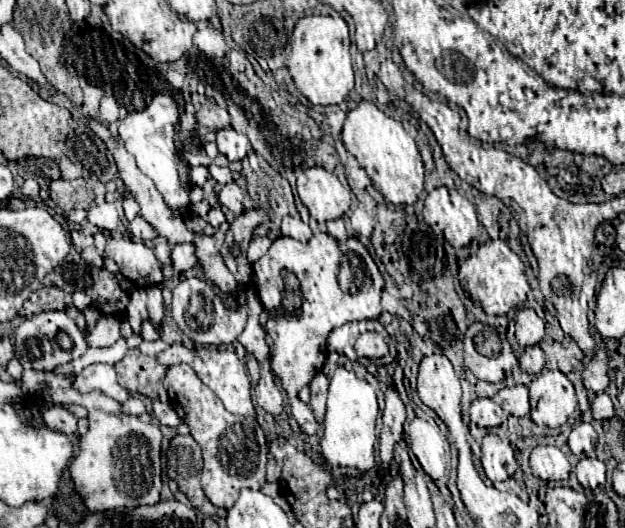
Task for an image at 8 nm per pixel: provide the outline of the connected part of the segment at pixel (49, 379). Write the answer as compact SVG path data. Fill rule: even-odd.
M24 371L22 375L22 391L24 393L40 393L49 404L76 404L84 405L88 409L88 421L90 421L90 429L86 435L80 437L80 445L78 445L78 455L74 457L74 461L70 463L70 473L72 473L72 481L74 487L78 491L78 495L82 497L84 505L88 511L108 511L108 509L120 509L120 507L138 507L138 505L154 505L160 501L160 427L152 421L142 421L140 417L132 417L132 415L124 415L120 411L120 403L116 403L114 399L102 395L100 391L92 391L92 393L78 393L72 389L72 381L74 377L62 377L62 375L54 375L52 371L42 373L42 371Z

